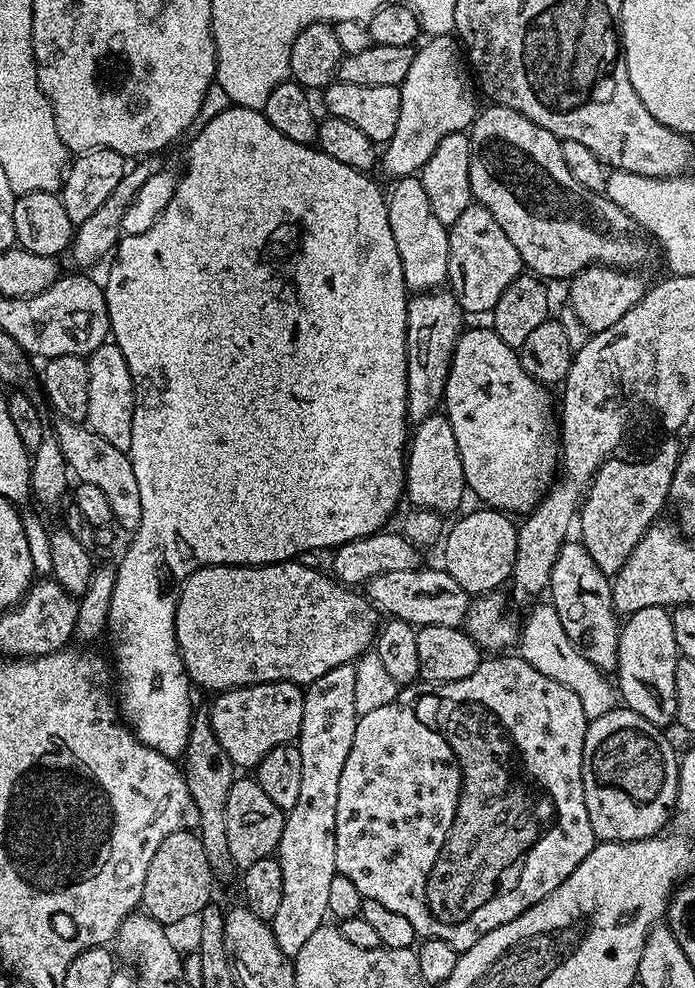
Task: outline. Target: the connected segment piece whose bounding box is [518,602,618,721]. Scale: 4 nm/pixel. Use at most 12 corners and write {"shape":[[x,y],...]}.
{"shape":[[551,603],[523,621],[518,652],[574,690],[589,721],[617,707],[613,681],[566,638]]}

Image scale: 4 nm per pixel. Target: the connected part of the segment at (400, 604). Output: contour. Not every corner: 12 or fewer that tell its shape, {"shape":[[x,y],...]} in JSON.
{"shape":[[380,572],[366,595],[417,626],[459,628],[469,594],[448,572]]}

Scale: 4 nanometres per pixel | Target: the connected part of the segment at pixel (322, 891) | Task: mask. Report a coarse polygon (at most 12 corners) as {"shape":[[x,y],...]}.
{"shape":[[355,663],[304,688],[302,787],[270,921],[289,958],[329,919]]}

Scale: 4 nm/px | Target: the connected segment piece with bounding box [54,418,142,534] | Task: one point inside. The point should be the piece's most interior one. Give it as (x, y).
(89, 457)

